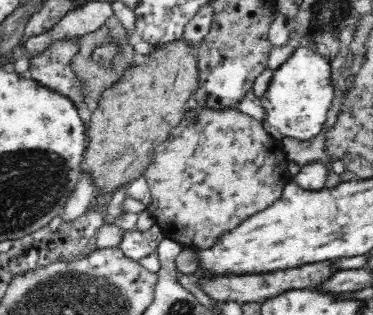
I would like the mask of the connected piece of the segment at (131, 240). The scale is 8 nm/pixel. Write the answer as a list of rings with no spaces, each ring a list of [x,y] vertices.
[[[154,222],[149,230],[125,230],[117,247],[132,260],[142,260],[156,252],[159,242],[166,236],[162,228]]]

